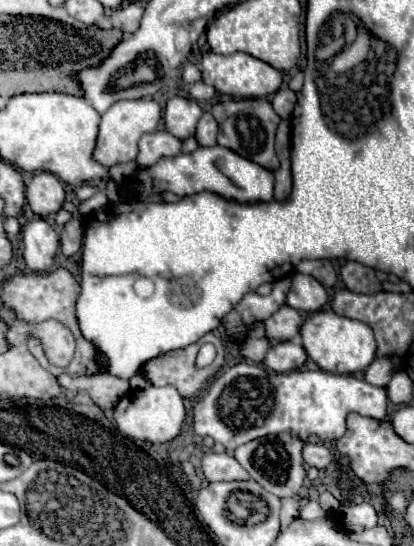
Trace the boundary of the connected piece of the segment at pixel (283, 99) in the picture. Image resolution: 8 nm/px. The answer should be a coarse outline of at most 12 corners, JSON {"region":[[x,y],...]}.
{"region":[[280,88],[272,98],[274,108],[288,108],[290,116],[296,94]]}

